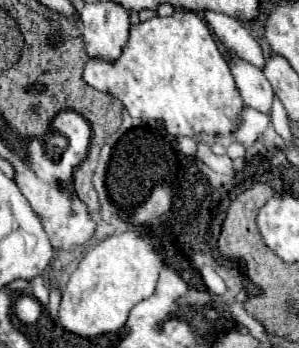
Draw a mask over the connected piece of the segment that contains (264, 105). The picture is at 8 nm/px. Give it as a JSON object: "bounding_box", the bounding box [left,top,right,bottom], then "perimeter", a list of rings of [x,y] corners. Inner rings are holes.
{"bounding_box":[221,44,275,114],"perimeter":[[[221,44],[221,48],[223,48],[223,58],[227,60],[227,64],[231,68],[231,74],[235,78],[235,84],[237,84],[241,96],[243,96],[245,106],[255,108],[263,114],[269,114],[273,96],[275,96],[269,80],[263,76],[263,72],[257,66],[241,60],[231,50],[227,50],[223,44]]]}

